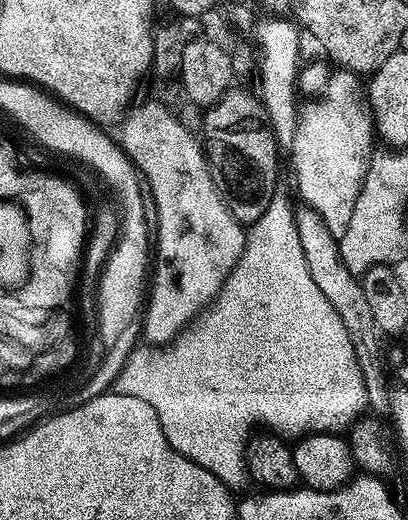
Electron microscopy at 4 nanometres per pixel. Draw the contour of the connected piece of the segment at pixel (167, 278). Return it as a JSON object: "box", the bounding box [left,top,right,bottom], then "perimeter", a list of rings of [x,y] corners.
{"box":[118,100,246,346],"perimeter":[[[148,100],[145,104],[138,104],[123,117],[119,125],[121,128],[118,143],[136,165],[143,183],[148,183],[148,188],[152,191],[150,204],[152,208],[156,207],[156,224],[154,220],[156,277],[152,276],[150,280],[152,297],[149,295],[146,300],[146,311],[142,316],[142,336],[149,345],[164,346],[181,334],[180,324],[187,325],[195,321],[202,310],[207,309],[216,300],[229,274],[235,270],[236,264],[240,261],[240,255],[244,252],[246,228],[234,218],[234,214],[220,197],[216,183],[212,181],[212,170],[201,141],[197,137],[196,140],[192,137],[195,136],[193,129],[185,126],[167,103],[159,104],[156,100]]]}

